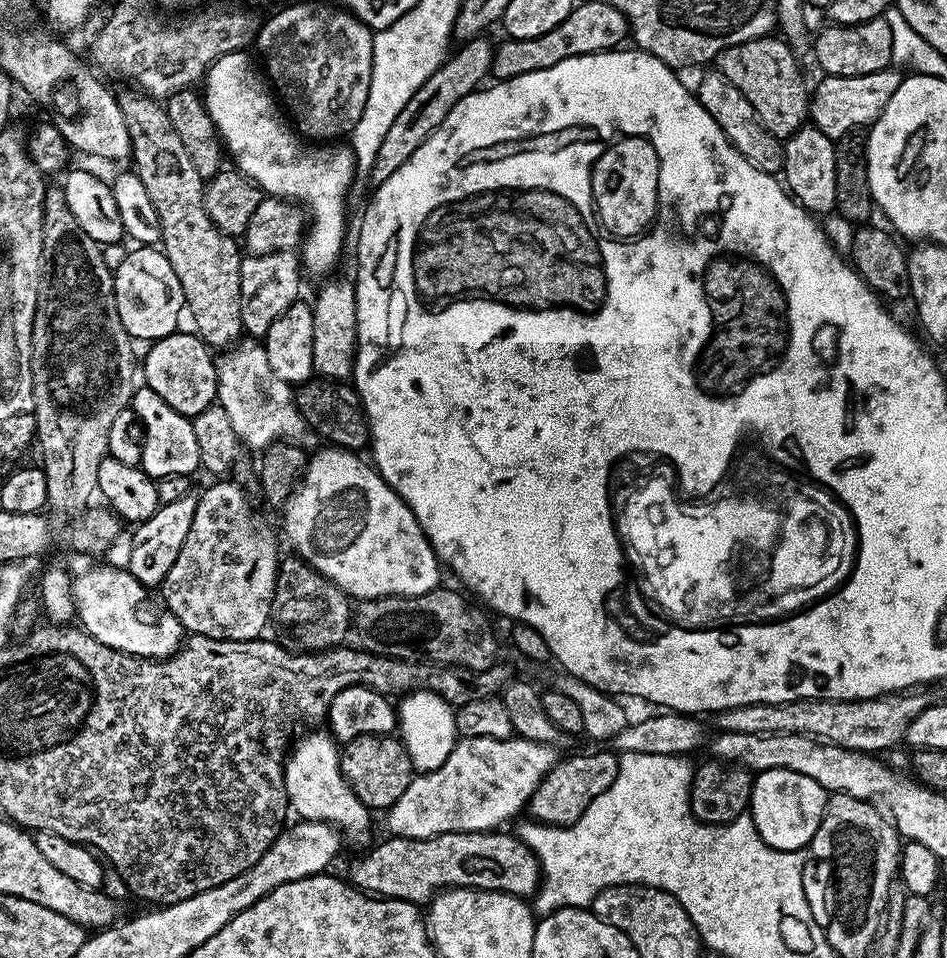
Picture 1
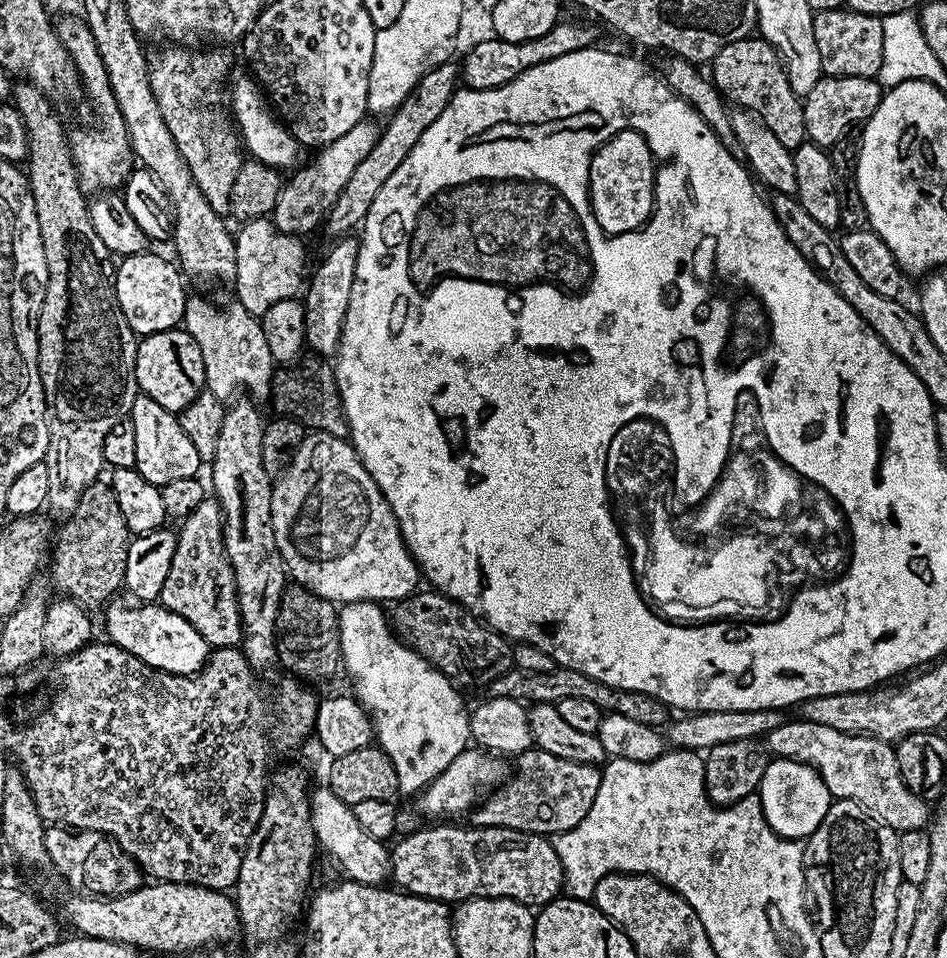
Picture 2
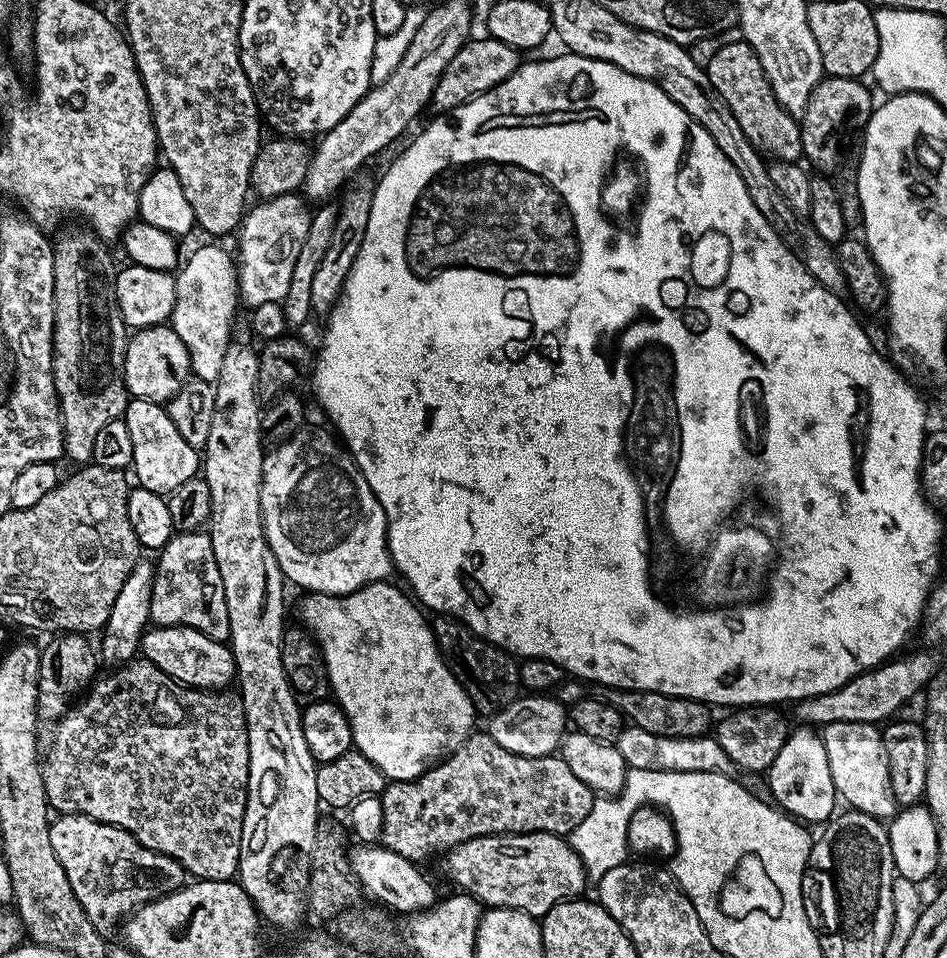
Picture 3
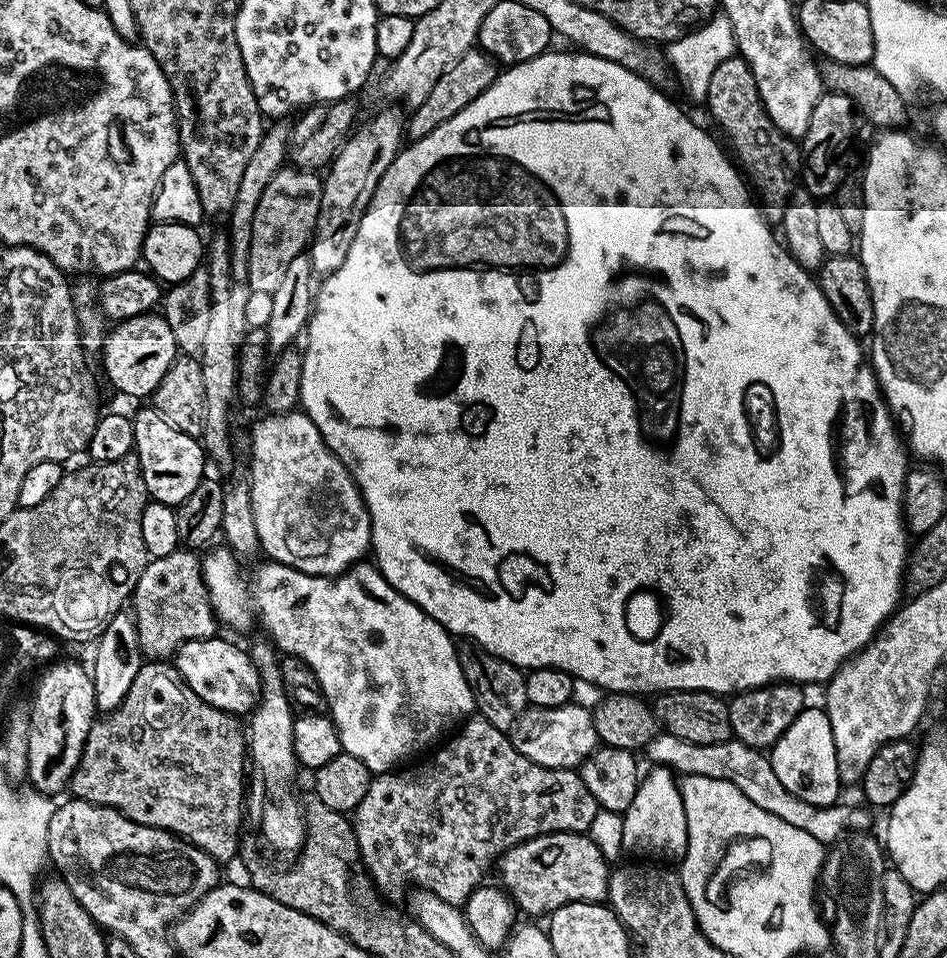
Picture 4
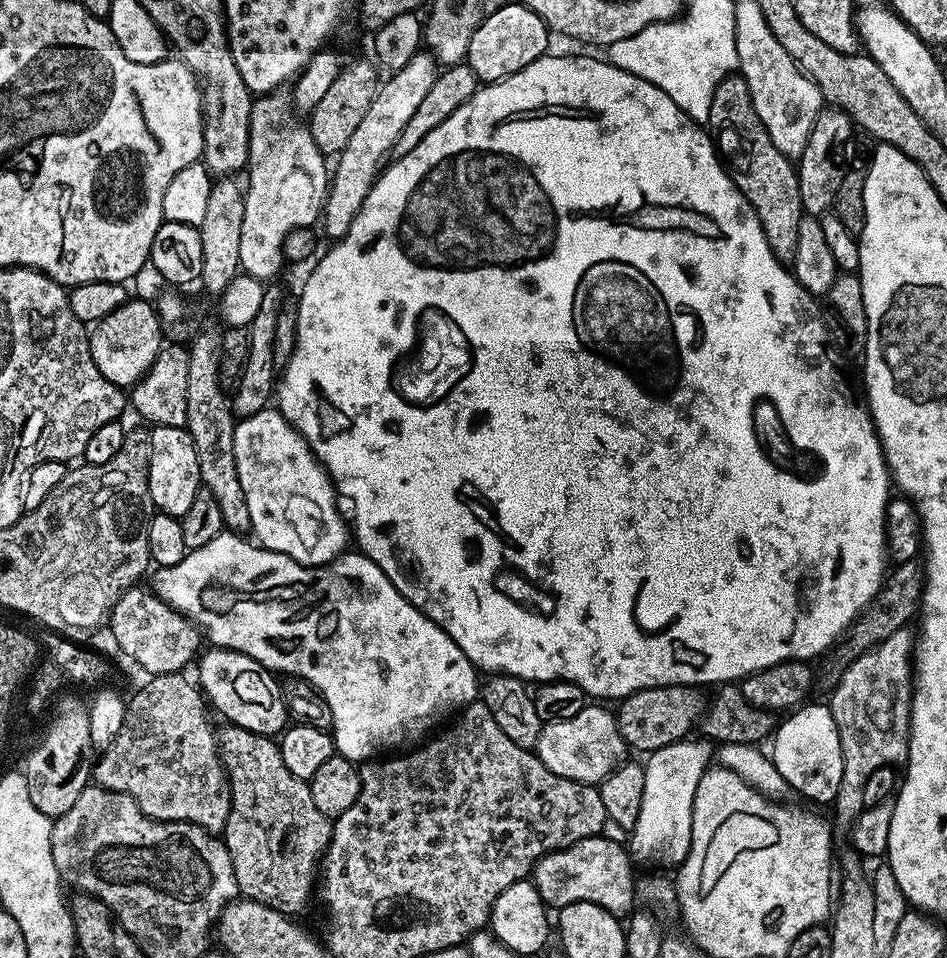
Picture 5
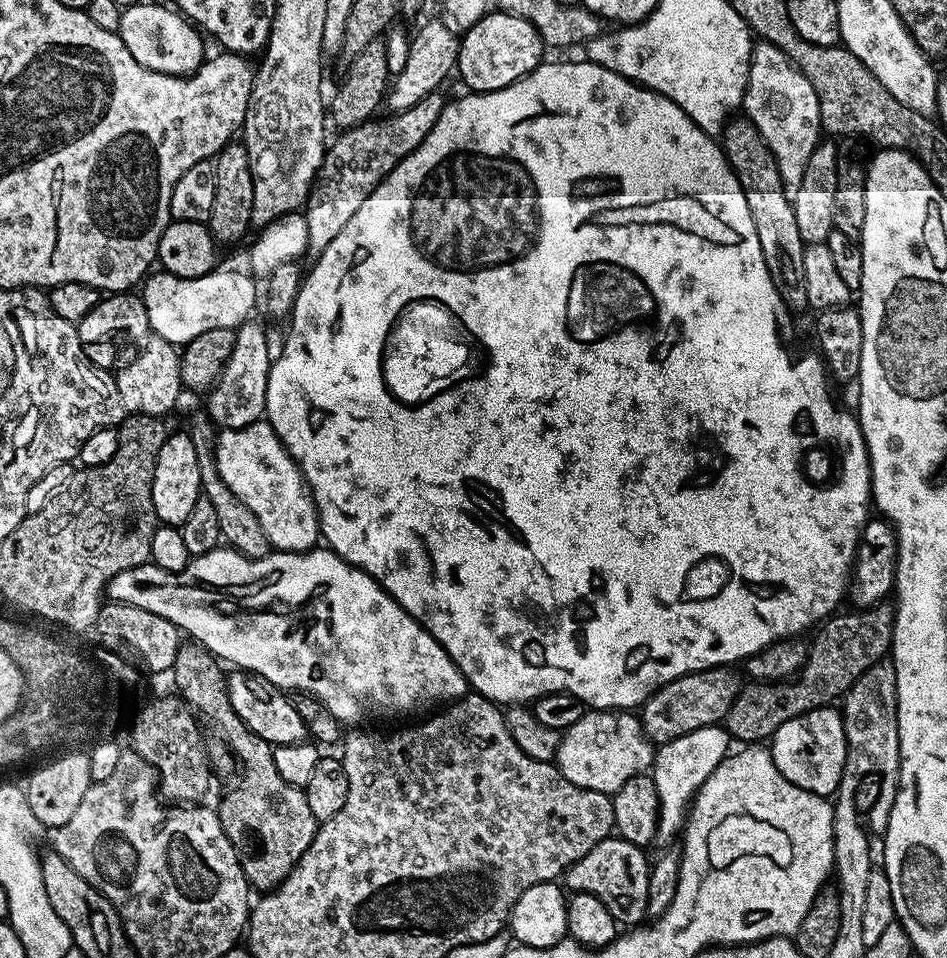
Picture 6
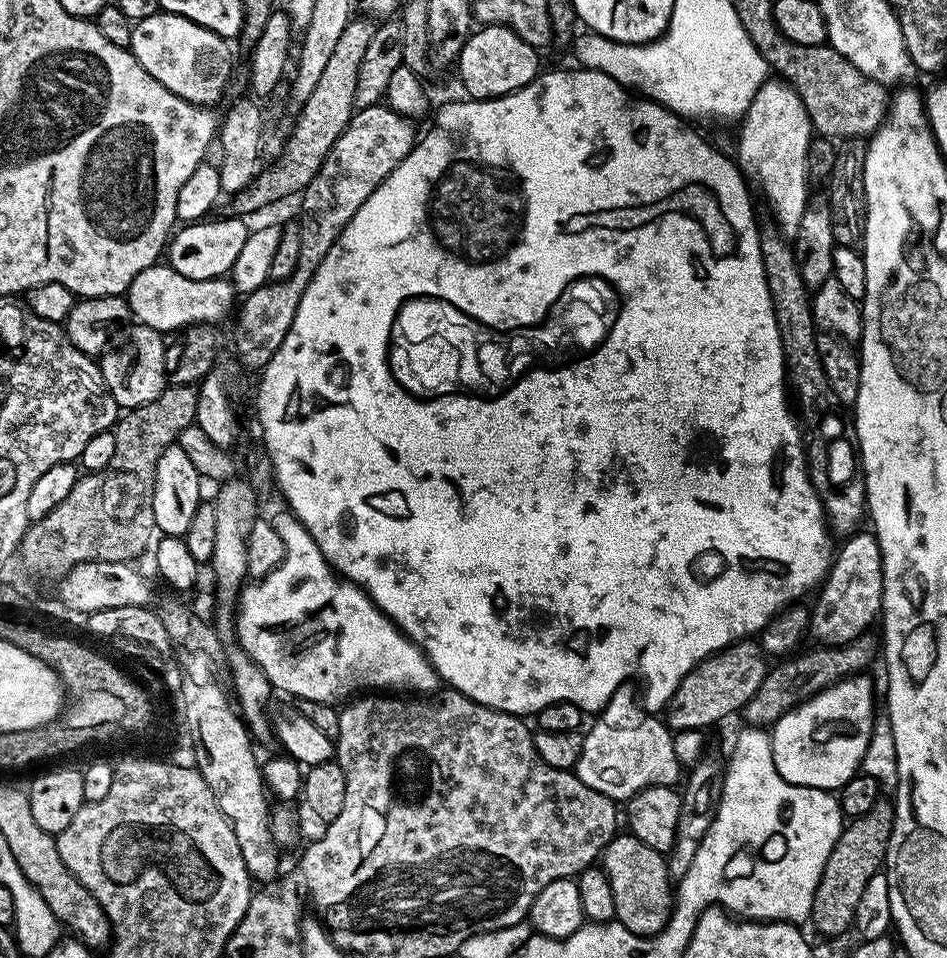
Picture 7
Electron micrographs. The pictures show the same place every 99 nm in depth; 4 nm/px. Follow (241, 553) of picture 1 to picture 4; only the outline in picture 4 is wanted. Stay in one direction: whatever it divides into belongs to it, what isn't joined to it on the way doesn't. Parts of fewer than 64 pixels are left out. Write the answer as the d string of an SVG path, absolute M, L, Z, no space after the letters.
M152 562L142 570L130 597L130 611L136 619L141 653L149 661L164 662L191 640L210 640L217 635L216 611L208 600L208 587L199 571L184 573L172 562Z

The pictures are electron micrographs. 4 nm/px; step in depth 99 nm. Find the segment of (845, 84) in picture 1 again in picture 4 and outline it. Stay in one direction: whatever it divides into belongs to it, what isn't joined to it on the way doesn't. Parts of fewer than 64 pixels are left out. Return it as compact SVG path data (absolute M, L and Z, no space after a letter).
M825 91L814 106L814 114L810 114L810 126L806 126L806 134L802 138L802 167L799 179L802 187L813 198L835 197L838 186L842 186L846 168L836 164L840 151L848 144L852 131L856 128L858 113L846 94Z

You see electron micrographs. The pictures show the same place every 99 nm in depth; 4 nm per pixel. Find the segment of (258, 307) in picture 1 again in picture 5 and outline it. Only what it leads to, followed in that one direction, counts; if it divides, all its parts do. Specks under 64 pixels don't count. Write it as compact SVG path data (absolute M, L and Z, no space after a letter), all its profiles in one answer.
M264 94L259 98L253 99L252 102L252 113L250 114L250 150L248 151L248 166L246 169L246 177L248 176L248 184L246 182L246 187L243 189L243 196L245 200L245 214L243 215L242 223L242 236L239 239L239 253L240 258L240 267L243 269L247 275L250 275L255 278L255 280L261 282L268 282L271 276L276 276L280 272L280 267L283 264L286 264L286 257L284 255L284 243L286 238L294 230L299 228L312 228L313 225L321 219L323 210L324 210L324 200L328 197L328 190L330 187L330 164L326 159L323 152L318 150L318 146L314 142L312 137L311 127L305 126L304 128L300 124L292 124L292 118L294 119L293 111L293 101L289 99L284 94Z

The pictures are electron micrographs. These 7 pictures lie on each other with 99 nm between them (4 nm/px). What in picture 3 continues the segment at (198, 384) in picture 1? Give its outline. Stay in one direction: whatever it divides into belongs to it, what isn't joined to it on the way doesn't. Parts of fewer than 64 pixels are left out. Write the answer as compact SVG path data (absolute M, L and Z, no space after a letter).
M167 323L141 328L131 333L124 359L124 381L129 397L167 405L191 376L190 354L186 346L182 346L182 338L178 338L178 334L174 334L174 330Z

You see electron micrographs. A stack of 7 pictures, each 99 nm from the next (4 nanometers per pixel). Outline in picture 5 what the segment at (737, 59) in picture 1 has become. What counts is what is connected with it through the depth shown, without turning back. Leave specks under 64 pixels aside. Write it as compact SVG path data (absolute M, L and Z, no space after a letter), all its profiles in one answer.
M739 74L727 76L718 86L718 90L714 90L714 98L710 102L710 114L706 124L714 133L714 143L724 167L728 170L728 176L754 210L754 214L762 226L762 234L766 234L766 242L770 246L774 258L778 258L780 263L785 266L791 265L798 250L800 219L806 214L798 186L798 168L789 156L782 154L782 150L778 150L778 146L774 146L774 142L770 142L770 134L766 134L766 130L754 110L754 102L750 102L750 90L746 86L743 76Z

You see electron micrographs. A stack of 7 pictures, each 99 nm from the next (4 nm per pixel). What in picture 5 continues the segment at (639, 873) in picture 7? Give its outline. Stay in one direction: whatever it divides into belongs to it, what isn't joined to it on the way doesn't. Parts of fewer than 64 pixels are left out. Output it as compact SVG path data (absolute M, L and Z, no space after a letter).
M601 834L582 838L569 848L544 853L536 861L530 879L545 905L553 909L559 910L574 902L594 902L594 906L602 906L602 910L606 910L611 916L624 918L637 903L637 877L632 876L632 871L634 865L627 847L620 840L612 840Z

